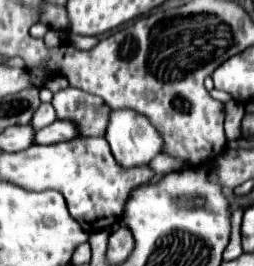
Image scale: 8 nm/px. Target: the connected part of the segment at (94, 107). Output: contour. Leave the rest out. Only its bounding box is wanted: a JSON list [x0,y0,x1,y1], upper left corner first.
[52,87,110,135]

